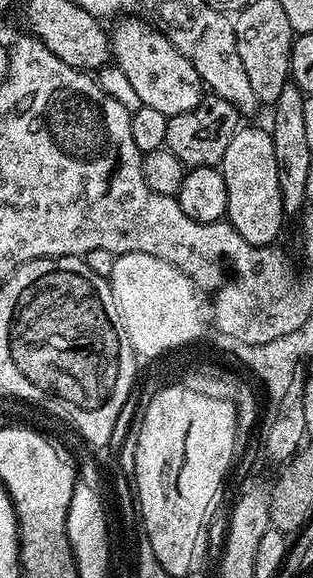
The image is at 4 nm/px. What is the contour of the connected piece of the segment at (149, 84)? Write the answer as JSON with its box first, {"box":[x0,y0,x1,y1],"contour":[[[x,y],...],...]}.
{"box":[109,18,204,118],"contour":[[[134,18],[119,19],[115,23],[119,24],[115,26],[114,32],[112,28],[109,33],[113,63],[120,70],[124,70],[128,82],[140,98],[142,107],[160,110],[160,114],[167,118],[191,112],[204,95],[200,74],[196,74],[192,62],[188,62],[188,58],[184,58],[184,54],[180,54],[180,50],[176,50],[176,46],[172,46],[166,35],[153,24],[142,18],[130,19]]]}

